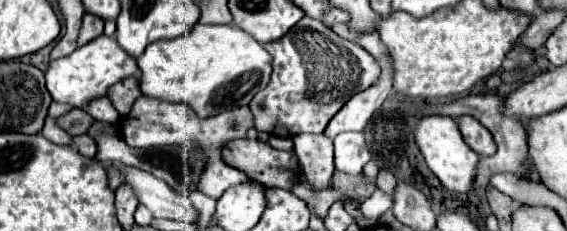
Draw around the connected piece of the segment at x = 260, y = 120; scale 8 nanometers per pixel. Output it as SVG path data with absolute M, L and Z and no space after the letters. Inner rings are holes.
M302 17L282 39L264 45L264 49L274 57L274 71L268 87L250 101L250 111L258 131L278 137L322 133L340 107L352 95L376 83L380 75L380 65L368 51L354 41L338 37L312 17Z

